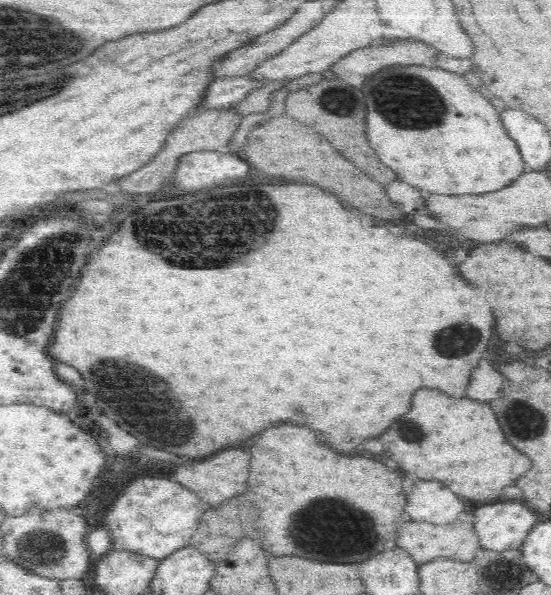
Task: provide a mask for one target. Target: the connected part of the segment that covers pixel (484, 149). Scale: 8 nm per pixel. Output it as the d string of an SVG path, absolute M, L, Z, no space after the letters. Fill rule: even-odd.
M393 65L373 73L359 90L364 93L368 105L366 137L370 141L370 147L378 153L384 165L394 169L394 173L402 181L430 193L464 195L502 189L508 181L514 181L524 173L524 159L520 157L518 145L504 131L498 111L488 99L484 99L466 83L462 74L442 68L426 69L420 65ZM436 169L454 169L454 173L436 173Z

